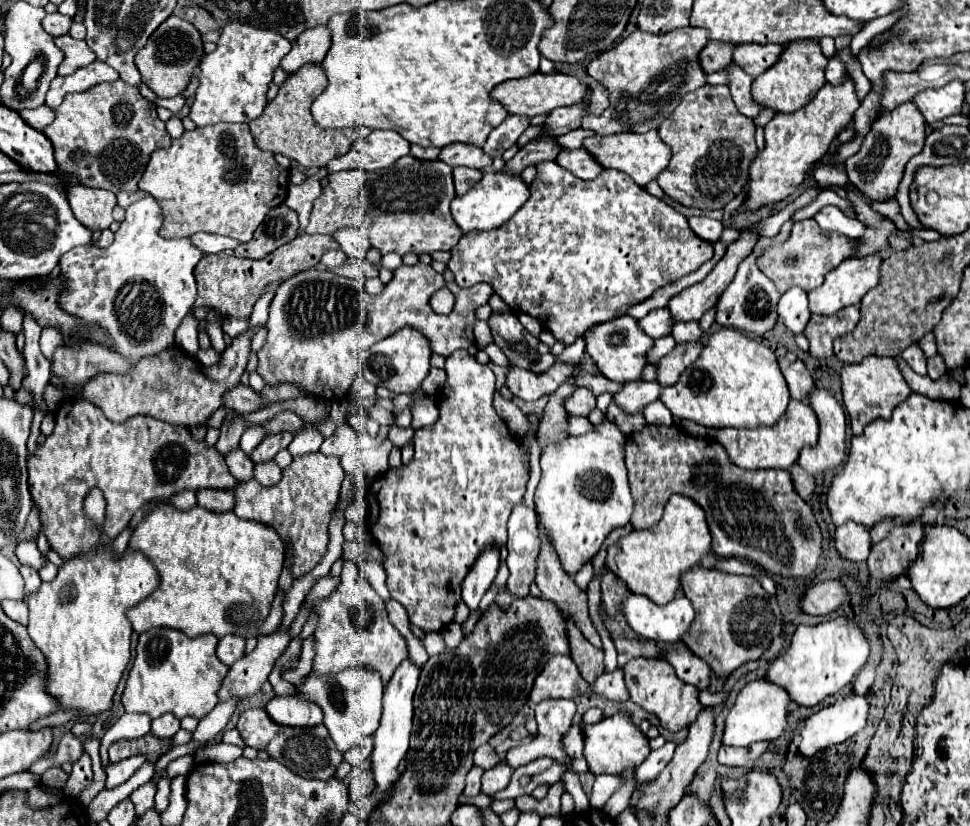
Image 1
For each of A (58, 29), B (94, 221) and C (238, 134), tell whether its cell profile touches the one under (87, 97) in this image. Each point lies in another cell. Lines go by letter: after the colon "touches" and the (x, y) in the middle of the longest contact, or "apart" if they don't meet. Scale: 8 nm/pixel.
A: apart
B: touches (97, 187)
C: touches (149, 159)

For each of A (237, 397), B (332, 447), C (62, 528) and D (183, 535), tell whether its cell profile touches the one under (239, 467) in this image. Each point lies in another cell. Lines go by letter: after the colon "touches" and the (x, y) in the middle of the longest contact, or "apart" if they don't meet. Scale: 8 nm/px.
A: apart
B: apart
C: touches (230, 472)
D: apart

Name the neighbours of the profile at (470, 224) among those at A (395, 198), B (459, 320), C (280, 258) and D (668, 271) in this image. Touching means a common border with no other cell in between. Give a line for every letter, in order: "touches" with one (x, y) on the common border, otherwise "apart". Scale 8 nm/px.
A: touches (452, 216)
B: apart
C: apart
D: touches (505, 221)

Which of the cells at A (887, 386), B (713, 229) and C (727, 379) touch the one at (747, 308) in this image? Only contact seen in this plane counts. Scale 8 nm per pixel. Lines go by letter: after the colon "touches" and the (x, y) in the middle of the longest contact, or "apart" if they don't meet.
A: apart
B: apart
C: touches (735, 328)

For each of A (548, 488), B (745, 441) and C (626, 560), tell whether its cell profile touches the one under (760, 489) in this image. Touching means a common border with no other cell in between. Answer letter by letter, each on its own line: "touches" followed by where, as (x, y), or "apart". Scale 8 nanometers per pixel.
A: touches (627, 479)
B: touches (742, 466)
C: touches (701, 508)

